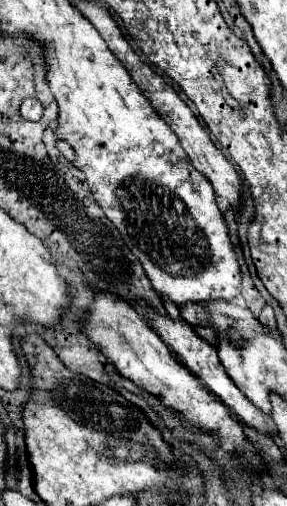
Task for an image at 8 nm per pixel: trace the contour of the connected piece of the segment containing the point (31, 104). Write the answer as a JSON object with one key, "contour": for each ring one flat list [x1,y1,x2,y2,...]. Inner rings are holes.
{"contour":[[26,99,20,107,20,115,28,121,38,121,42,117,42,105,38,99]]}

